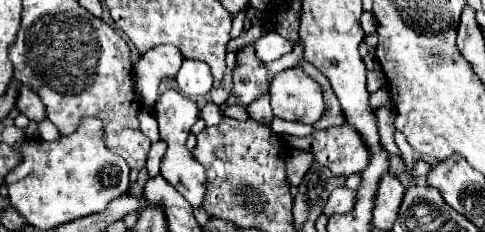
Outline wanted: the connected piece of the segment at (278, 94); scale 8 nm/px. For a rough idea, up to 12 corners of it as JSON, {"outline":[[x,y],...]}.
{"outline":[[299,67],[277,73],[275,117],[315,123],[325,111],[319,83]]}

